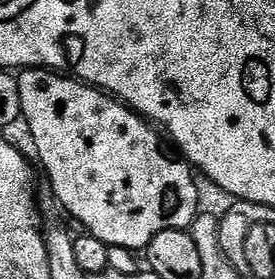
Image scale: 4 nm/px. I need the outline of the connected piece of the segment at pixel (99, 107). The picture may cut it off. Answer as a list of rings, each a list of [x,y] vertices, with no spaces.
[[[28,68],[20,71],[17,77],[22,123],[27,123],[35,152],[51,179],[48,180],[49,186],[70,219],[83,222],[90,235],[108,246],[130,250],[146,249],[157,234],[170,228],[190,229],[201,212],[196,173],[186,160],[163,145],[164,137],[144,117],[128,108],[122,100],[116,100],[74,76],[53,72],[49,68]]]

